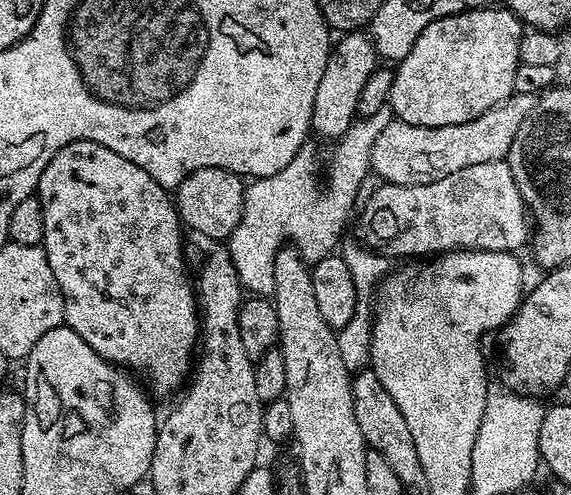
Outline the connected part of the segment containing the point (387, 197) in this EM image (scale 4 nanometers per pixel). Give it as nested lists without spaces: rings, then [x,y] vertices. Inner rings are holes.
[[[507,160],[495,161],[494,163],[478,163],[474,167],[466,167],[466,171],[454,171],[454,175],[446,175],[446,179],[437,179],[434,183],[418,183],[417,185],[389,185],[387,183],[377,184],[377,189],[363,202],[360,213],[360,237],[367,248],[389,258],[408,257],[404,259],[424,259],[429,255],[450,253],[454,249],[489,249],[490,251],[502,251],[510,253],[520,251],[520,248],[527,246],[530,241],[530,217],[524,208],[524,200],[514,183],[514,175],[510,175],[510,167]]]

